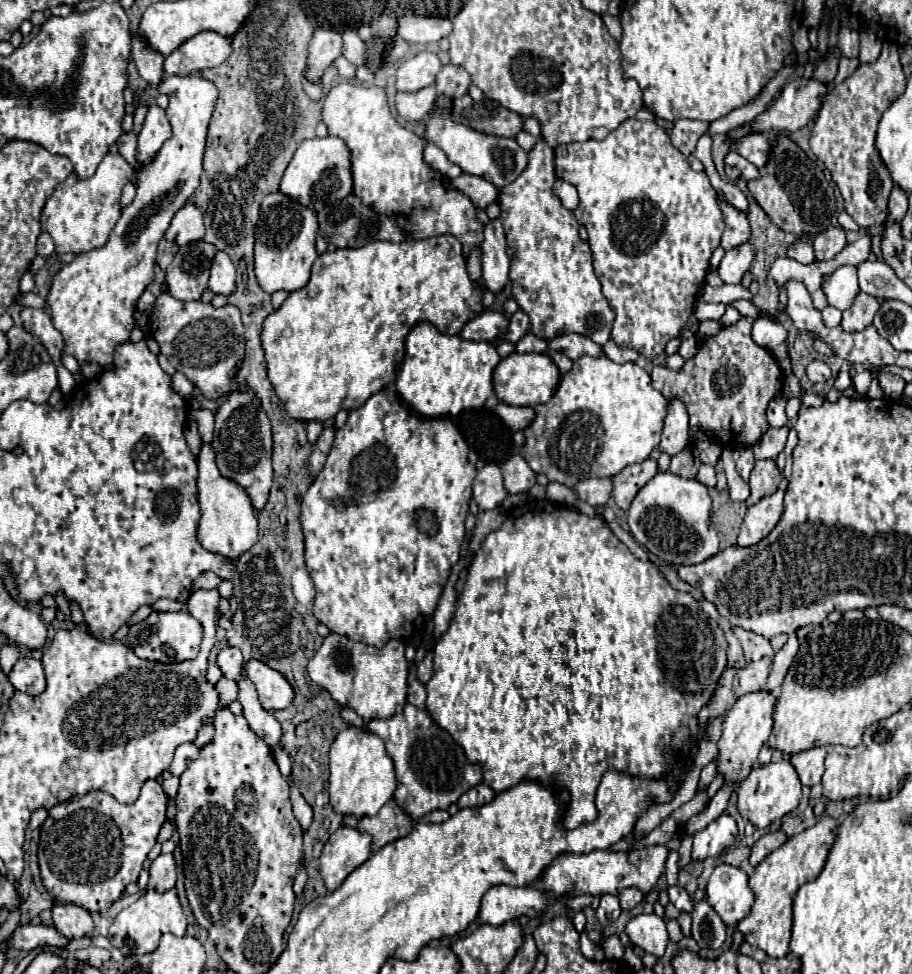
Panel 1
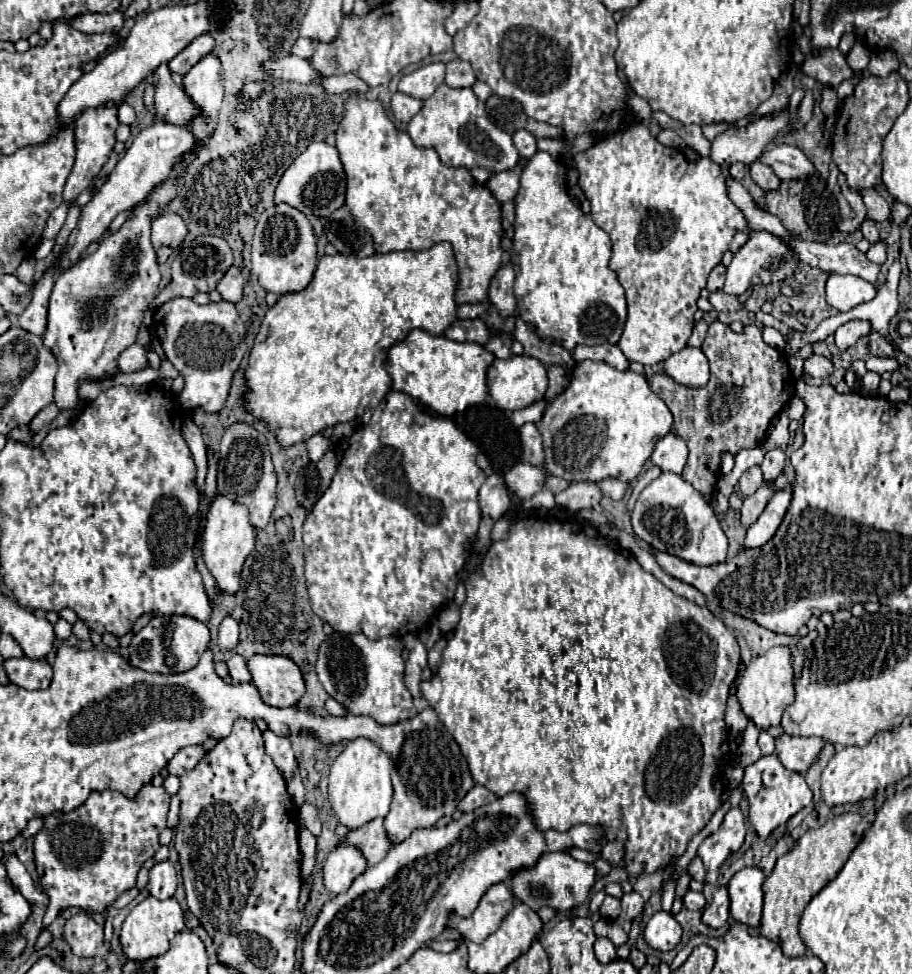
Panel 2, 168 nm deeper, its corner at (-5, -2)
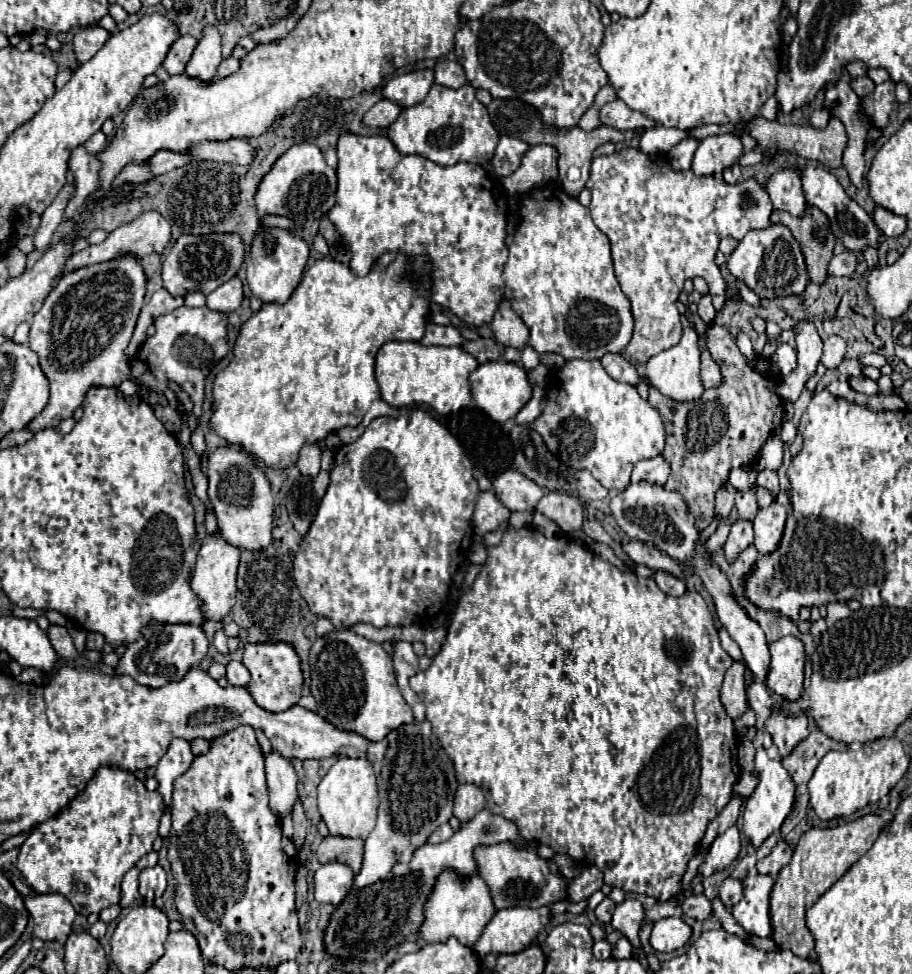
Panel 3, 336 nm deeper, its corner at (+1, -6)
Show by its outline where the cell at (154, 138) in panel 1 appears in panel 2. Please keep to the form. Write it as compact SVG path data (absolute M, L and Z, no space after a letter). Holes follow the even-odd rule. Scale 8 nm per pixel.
M156 120L152 126L144 128L132 142L132 146L126 150L126 154L122 156L122 160L116 164L116 168L110 172L108 182L92 196L92 200L82 208L78 226L74 228L74 232L68 238L68 246L64 248L62 254L62 264L60 268L66 270L70 268L78 258L80 252L90 244L100 240L100 236L108 230L110 222L116 218L116 214L120 214L122 210L130 210L134 206L138 206L142 200L148 198L148 194L168 178L168 174L172 172L172 168L178 164L180 156L190 152L190 150L200 150L200 142L188 132L184 130L184 126L170 126L168 122Z

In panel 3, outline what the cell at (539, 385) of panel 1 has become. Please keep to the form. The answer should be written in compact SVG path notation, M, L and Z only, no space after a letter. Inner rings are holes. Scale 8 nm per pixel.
M504 360L480 364L470 374L470 390L472 390L472 400L476 402L476 406L484 410L498 424L504 424L506 420L514 418L532 396L532 386L528 382L524 368L512 362L504 362Z

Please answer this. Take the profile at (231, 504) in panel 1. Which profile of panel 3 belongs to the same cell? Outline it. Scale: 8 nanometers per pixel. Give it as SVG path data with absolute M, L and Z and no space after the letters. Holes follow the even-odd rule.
M206 536L202 542L202 548L196 558L196 568L190 580L190 586L194 594L200 598L200 610L206 620L224 620L226 614L236 604L236 572L238 572L238 560L240 550L236 546L230 546L222 536Z

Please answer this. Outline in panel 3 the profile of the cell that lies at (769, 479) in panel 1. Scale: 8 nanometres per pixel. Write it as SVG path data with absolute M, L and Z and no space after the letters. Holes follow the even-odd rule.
M738 520L738 522L734 522L732 528L730 528L730 536L728 536L726 544L724 544L726 560L732 564L732 562L738 558L738 554L752 544L752 540L754 540L752 522L748 522L748 520Z

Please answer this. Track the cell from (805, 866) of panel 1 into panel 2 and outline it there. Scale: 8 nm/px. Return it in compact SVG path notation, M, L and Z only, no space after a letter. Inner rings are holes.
M856 812L834 816L824 826L808 830L788 854L778 858L772 874L766 878L762 886L764 914L760 922L760 934L772 942L778 942L786 956L794 958L806 952L806 946L798 934L802 910L806 908L810 898L816 896L840 872L840 868L844 866L844 862L848 860L850 852L854 850L854 846L858 844L868 826L870 822L864 822L862 826L862 818Z

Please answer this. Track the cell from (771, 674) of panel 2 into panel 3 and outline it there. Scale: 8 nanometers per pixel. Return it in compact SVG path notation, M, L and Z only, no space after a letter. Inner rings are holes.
M784 636L770 644L772 664L766 678L766 688L786 700L796 700L802 694L804 680L804 644L796 636Z

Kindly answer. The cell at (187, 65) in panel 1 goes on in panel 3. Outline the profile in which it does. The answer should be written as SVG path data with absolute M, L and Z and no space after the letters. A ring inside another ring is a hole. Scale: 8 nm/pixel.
M180 36L168 50L166 60L162 62L162 66L168 70L168 74L184 74L184 68L196 48L198 40L192 36Z

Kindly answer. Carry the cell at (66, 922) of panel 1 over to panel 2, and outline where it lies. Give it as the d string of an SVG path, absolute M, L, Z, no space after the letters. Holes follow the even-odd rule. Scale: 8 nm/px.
M78 912L66 920L64 940L70 944L76 956L88 958L100 950L104 940L104 930L100 924L94 922L92 916L88 916L86 912Z

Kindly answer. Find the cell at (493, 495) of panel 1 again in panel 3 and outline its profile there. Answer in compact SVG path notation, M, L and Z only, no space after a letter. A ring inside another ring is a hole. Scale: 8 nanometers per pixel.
M486 490L478 496L474 516L472 516L472 526L478 536L494 532L508 518L510 518L510 510L496 498L492 490Z

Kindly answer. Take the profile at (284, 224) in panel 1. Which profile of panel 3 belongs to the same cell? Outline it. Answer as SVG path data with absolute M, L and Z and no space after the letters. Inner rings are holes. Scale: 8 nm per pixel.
M262 226L252 240L252 248L246 260L246 280L248 280L250 292L256 298L260 298L264 304L266 302L284 304L300 284L300 278L308 260L308 250L310 250L308 244L300 236L294 236L284 228Z

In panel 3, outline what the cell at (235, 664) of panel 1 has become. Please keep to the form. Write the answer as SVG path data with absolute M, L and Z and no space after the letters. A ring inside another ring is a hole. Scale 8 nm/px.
M230 662L226 666L226 680L232 686L248 686L250 682L250 672L242 662Z

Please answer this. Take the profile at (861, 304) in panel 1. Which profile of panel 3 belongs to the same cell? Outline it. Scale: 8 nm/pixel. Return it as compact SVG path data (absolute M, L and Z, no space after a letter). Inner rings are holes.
M830 336L824 340L824 352L820 362L826 368L836 368L846 356L846 342L840 336Z

